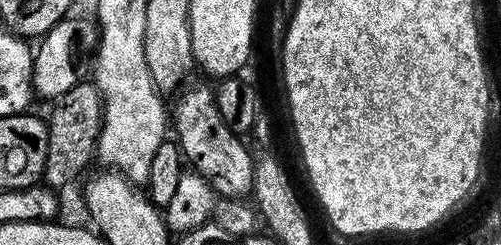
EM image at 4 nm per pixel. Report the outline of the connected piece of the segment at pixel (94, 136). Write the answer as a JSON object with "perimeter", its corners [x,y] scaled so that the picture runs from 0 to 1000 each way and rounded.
{"perimeter":[[[160,335],[136,367],[106,429],[108,461],[96,473],[96,629],[92,633],[90,763],[126,776],[190,649],[196,567],[204,543],[204,384],[194,343]]]}

